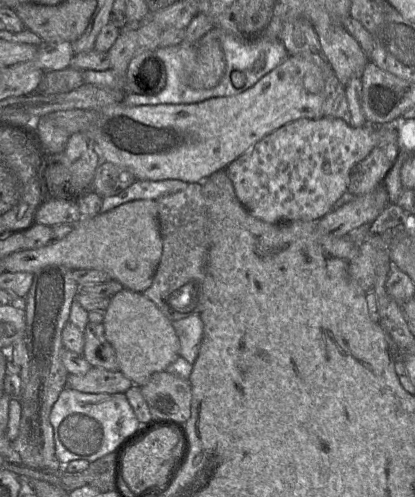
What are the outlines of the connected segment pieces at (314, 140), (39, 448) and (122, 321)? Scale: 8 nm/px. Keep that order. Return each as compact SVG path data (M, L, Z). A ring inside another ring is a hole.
M338 118L299 119L254 144L226 167L240 203L254 217L272 224L318 221L348 190L353 168L379 142L379 127L354 127Z
M59 265L45 266L33 273L33 280L29 291L24 298L17 299L24 302L25 315L25 345L28 353L28 367L23 369L21 364L21 391L18 400L21 404L21 419L19 433L11 441L22 464L44 471L58 471L62 468L59 462L54 443L53 427L49 416L59 394L65 388L69 375L61 361L64 349L62 331L69 321L70 308L78 284L74 279L74 270Z
M123 287L118 293L114 294L104 311L102 324L105 337L115 350L119 370L133 384L140 387L145 385L154 373L165 371L180 356L180 342L172 322L151 300L140 292L134 292Z

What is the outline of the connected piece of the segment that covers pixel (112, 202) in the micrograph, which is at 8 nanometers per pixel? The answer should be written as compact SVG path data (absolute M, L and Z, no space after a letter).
M136 179L124 191L114 195L108 196L103 199L102 206L99 213L108 212L125 203L136 200L154 200L165 195L174 194L184 190L188 183L167 179L160 181L138 180Z

